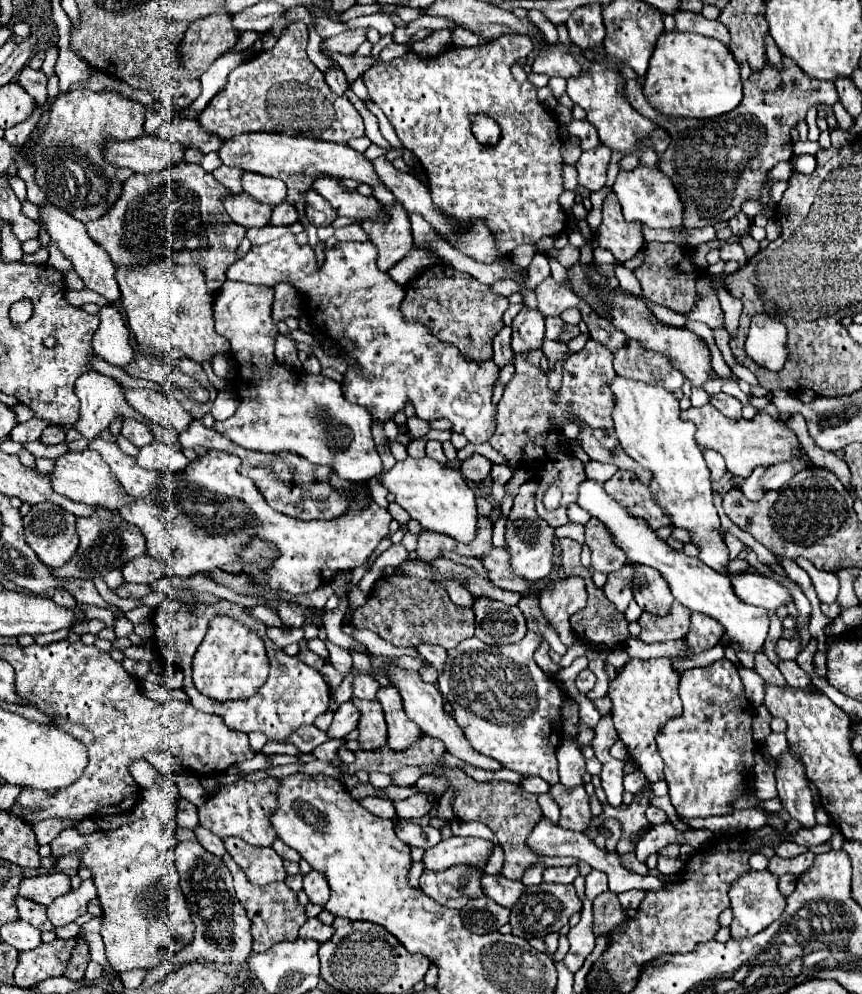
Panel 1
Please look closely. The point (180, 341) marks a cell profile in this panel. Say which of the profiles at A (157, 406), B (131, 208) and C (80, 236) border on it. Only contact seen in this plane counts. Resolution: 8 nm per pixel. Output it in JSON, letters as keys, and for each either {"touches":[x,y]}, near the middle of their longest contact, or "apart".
{"A":"apart","B":{"touches":[174,265]},"C":{"touches":[118,286]}}

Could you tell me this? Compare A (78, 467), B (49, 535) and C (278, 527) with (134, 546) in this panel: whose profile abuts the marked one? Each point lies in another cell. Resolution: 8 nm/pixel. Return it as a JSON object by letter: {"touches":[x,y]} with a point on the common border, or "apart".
{"A":{"touches":[106,508]},"B":{"touches":[77,547]},"C":{"touches":[130,522]}}

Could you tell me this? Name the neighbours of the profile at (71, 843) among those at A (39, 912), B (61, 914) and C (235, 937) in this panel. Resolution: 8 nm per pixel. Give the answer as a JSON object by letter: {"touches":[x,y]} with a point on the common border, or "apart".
{"A":"apart","B":{"touches":[95,886]},"C":{"touches":[185,901]}}

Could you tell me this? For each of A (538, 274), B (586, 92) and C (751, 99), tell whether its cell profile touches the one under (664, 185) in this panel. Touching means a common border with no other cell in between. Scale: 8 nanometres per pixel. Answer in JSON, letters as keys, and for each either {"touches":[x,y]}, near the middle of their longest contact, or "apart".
{"A":"apart","B":{"touches":[648,167]},"C":{"touches":[676,191]}}

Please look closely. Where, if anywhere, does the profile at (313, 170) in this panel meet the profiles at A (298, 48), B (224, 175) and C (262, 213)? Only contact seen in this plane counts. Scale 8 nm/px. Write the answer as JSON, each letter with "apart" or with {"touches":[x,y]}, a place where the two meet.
{"A":{"touches":[287,134]},"B":{"touches":[233,166]},"C":"apart"}

